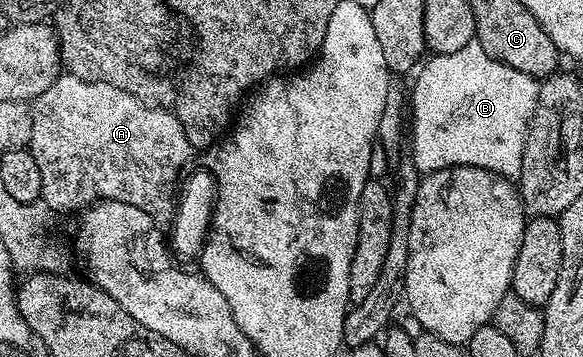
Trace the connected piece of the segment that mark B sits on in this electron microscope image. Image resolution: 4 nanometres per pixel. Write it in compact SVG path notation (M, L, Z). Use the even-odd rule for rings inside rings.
M476 44L459 48L459 52L433 54L430 59L429 63L426 61L416 71L417 83L413 86L413 92L411 88L411 161L421 172L449 170L455 166L480 166L482 170L496 172L498 177L507 180L518 179L527 133L538 100L538 81L519 72L518 69L509 68L502 62L488 57L487 52L483 52L483 48Z

